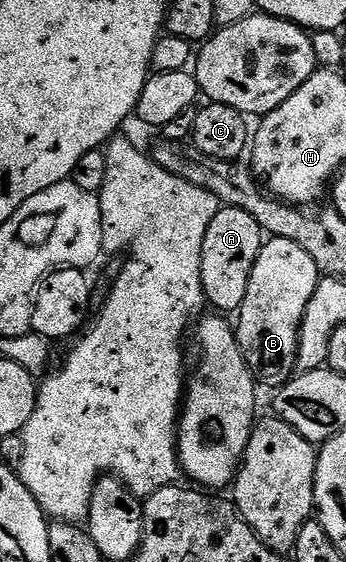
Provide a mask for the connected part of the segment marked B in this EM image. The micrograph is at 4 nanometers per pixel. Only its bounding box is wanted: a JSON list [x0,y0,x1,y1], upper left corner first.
[236,238,320,389]

